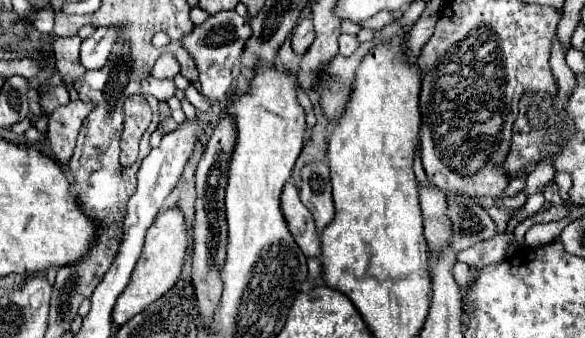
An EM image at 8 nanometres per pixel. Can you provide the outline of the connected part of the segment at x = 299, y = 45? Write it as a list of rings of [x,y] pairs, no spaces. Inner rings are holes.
[[[302,19],[296,29],[292,31],[292,51],[296,55],[304,55],[308,51],[308,47],[314,41],[314,27],[312,27],[312,19]]]

